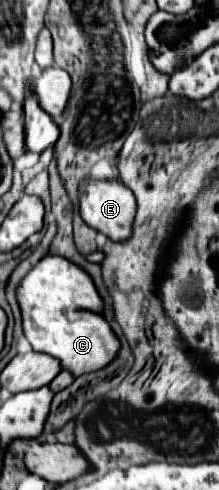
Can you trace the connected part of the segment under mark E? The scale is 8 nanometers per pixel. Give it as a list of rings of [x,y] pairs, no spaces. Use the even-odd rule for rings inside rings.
[[[85,179],[79,185],[79,213],[87,225],[105,233],[113,241],[123,241],[131,235],[131,223],[137,205],[131,189],[119,179]]]

